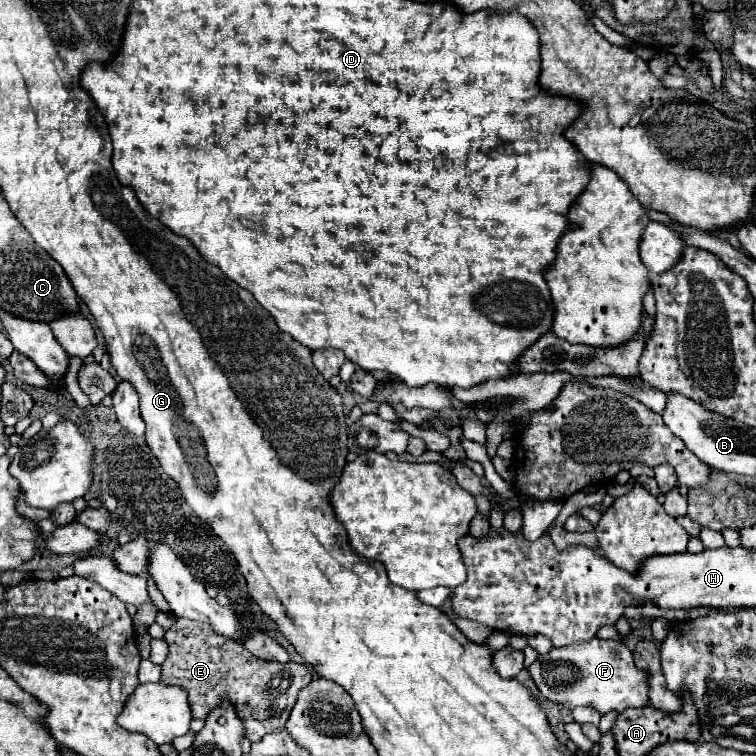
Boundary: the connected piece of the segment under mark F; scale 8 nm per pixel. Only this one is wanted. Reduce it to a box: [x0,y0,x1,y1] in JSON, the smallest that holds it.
[528,637,648,715]

